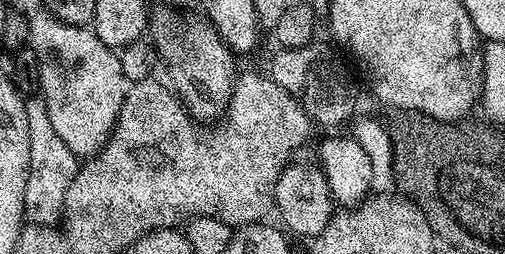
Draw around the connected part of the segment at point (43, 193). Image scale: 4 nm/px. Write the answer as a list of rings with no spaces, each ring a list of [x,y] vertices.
[[[29,96],[24,106],[26,107],[26,127],[30,127],[30,171],[26,179],[24,216],[33,225],[52,227],[64,216],[66,191],[70,191],[70,183],[74,183],[74,175],[79,171],[81,162],[70,151],[70,147],[62,143],[58,131],[54,131],[43,97]]]

